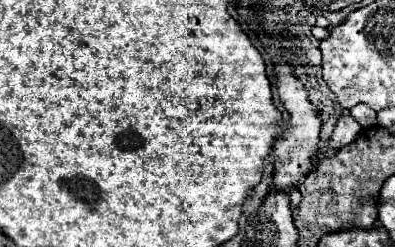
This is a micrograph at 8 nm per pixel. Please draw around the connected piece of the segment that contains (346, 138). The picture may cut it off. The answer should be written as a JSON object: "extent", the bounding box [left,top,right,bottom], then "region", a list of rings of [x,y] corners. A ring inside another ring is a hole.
{"extent":[322,115,362,157],"region":[[[342,115],[328,141],[328,149],[322,151],[322,157],[332,157],[340,147],[352,143],[360,135],[360,131],[362,131],[362,127],[350,115]]]}

